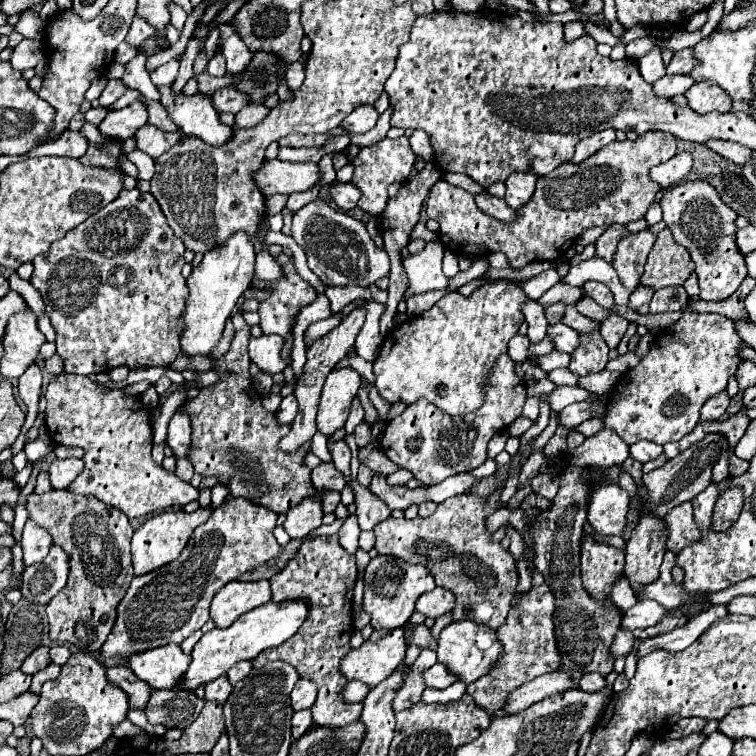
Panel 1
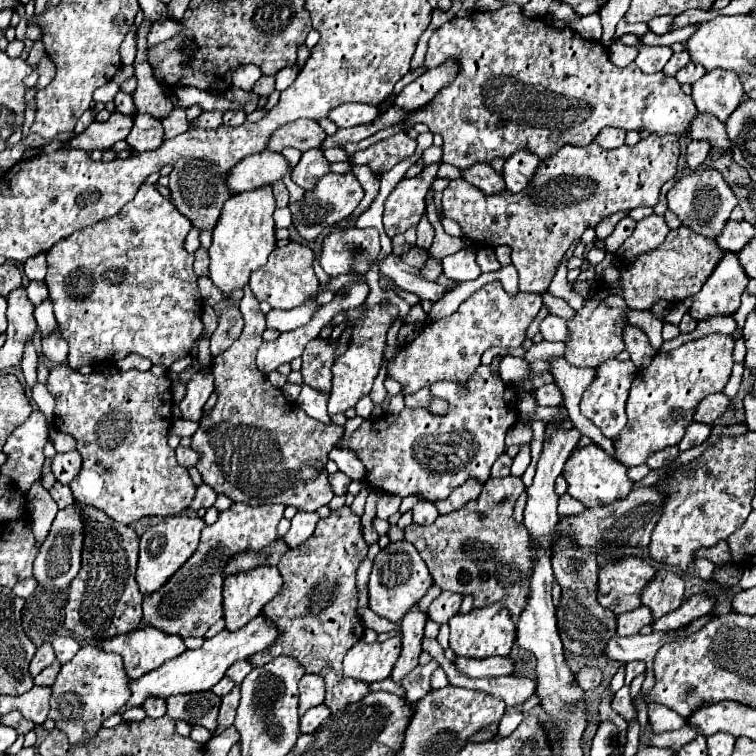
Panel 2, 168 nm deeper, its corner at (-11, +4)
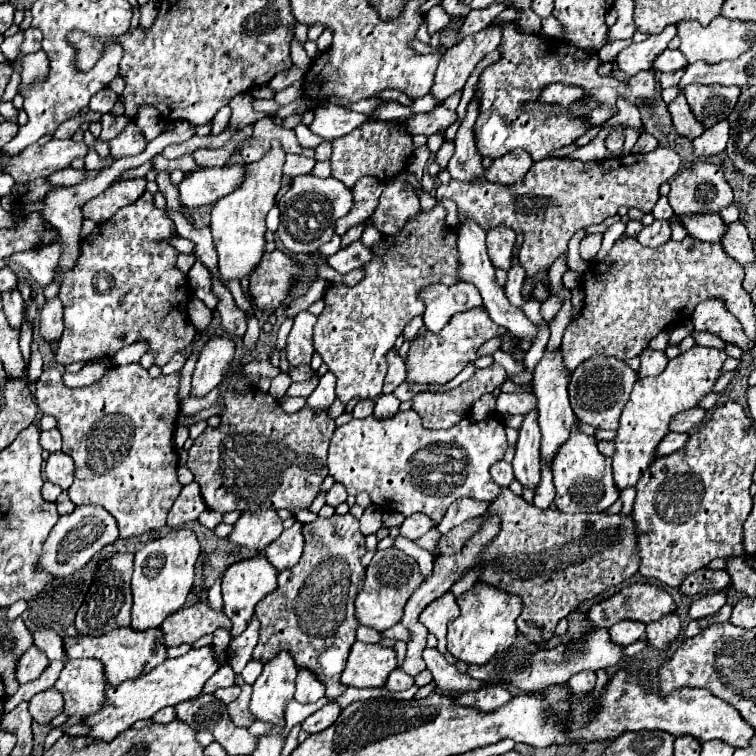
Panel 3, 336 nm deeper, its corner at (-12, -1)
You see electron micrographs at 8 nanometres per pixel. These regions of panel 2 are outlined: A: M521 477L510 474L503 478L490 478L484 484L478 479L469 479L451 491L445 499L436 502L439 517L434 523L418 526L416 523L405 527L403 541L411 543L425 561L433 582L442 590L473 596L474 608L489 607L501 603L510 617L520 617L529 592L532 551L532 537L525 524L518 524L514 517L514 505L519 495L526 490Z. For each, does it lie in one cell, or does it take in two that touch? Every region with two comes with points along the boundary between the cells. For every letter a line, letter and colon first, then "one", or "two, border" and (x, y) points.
A: two, border (483, 484), (477, 498), (465, 502), (449, 513), (440, 514)

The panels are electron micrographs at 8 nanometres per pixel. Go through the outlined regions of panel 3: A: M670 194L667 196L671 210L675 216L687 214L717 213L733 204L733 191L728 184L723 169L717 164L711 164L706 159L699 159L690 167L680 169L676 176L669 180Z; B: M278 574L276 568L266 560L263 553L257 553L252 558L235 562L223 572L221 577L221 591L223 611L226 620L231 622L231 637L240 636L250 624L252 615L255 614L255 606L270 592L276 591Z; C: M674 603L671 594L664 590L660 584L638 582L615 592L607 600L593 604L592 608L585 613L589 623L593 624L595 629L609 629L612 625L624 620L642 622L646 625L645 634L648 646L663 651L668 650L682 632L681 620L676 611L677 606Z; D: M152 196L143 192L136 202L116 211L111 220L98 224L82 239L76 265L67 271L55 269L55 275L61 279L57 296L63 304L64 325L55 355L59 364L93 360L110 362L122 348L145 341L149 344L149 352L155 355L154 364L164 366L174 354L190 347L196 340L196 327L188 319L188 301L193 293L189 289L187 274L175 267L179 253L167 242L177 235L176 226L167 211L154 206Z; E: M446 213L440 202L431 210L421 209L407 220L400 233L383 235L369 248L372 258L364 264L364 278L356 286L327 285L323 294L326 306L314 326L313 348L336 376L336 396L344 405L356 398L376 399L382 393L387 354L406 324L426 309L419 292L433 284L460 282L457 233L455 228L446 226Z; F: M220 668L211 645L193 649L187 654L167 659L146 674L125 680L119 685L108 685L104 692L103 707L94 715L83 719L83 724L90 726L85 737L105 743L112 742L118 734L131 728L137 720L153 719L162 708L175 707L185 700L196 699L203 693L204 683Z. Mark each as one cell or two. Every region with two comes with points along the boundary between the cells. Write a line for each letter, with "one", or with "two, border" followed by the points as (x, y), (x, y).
A: one
B: one
C: two, border (676, 613), (668, 612), (661, 618), (650, 621), (646, 625)
D: one
E: one
F: one

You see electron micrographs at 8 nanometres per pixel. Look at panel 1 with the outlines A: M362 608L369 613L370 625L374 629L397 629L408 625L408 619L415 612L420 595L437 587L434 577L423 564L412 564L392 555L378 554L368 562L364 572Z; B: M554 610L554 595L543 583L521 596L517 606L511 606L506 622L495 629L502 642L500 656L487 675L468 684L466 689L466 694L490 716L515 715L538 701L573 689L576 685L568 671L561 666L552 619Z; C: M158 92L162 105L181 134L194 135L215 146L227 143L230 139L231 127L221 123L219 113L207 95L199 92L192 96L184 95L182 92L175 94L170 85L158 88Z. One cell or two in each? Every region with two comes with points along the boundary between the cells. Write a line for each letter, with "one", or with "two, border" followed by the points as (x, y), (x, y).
A: one
B: two, border (561, 669), (544, 672), (513, 688), (507, 694), (500, 711), (501, 713)
C: one

